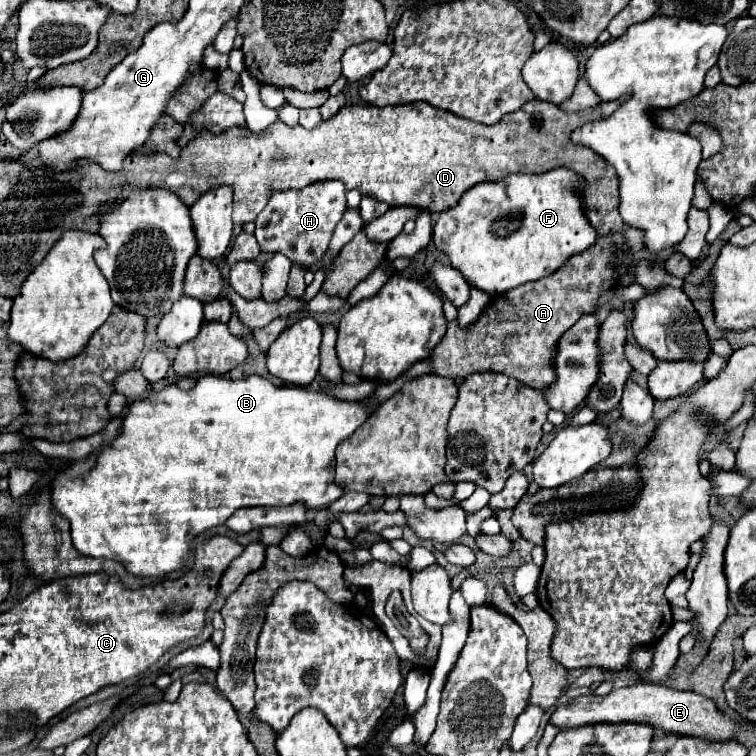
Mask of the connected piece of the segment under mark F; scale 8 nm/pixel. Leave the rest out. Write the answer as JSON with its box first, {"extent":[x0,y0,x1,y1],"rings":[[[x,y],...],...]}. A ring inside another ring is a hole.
{"extent":[434,167,596,295],"rings":[[[566,167],[542,175],[508,175],[498,181],[482,181],[470,187],[456,207],[440,213],[434,225],[434,245],[448,255],[452,267],[458,269],[466,281],[486,293],[502,295],[502,291],[510,291],[526,281],[548,277],[566,265],[570,257],[596,243],[596,231],[586,215],[582,215],[582,195],[578,195],[582,183],[586,181],[578,179],[578,175]]]}

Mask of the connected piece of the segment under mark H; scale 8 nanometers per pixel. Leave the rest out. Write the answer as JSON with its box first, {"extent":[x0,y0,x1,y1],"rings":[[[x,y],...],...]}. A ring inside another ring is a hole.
{"extent":[256,181,346,267],"rings":[[[322,181],[304,189],[276,191],[264,211],[256,217],[256,239],[262,251],[282,253],[302,267],[316,265],[332,239],[336,225],[346,211],[346,185],[342,181]]]}

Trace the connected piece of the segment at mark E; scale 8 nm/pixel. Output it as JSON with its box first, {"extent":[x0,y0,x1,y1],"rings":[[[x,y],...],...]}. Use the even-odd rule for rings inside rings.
{"extent":[550,683,736,739],"rings":[[[640,683],[634,687],[622,687],[612,689],[608,695],[586,695],[576,697],[568,705],[556,707],[550,721],[564,729],[564,727],[580,727],[588,723],[650,723],[652,727],[660,727],[668,733],[684,733],[684,735],[696,735],[702,739],[734,739],[736,737],[736,723],[726,719],[718,707],[692,691],[678,691],[656,683]]]}

